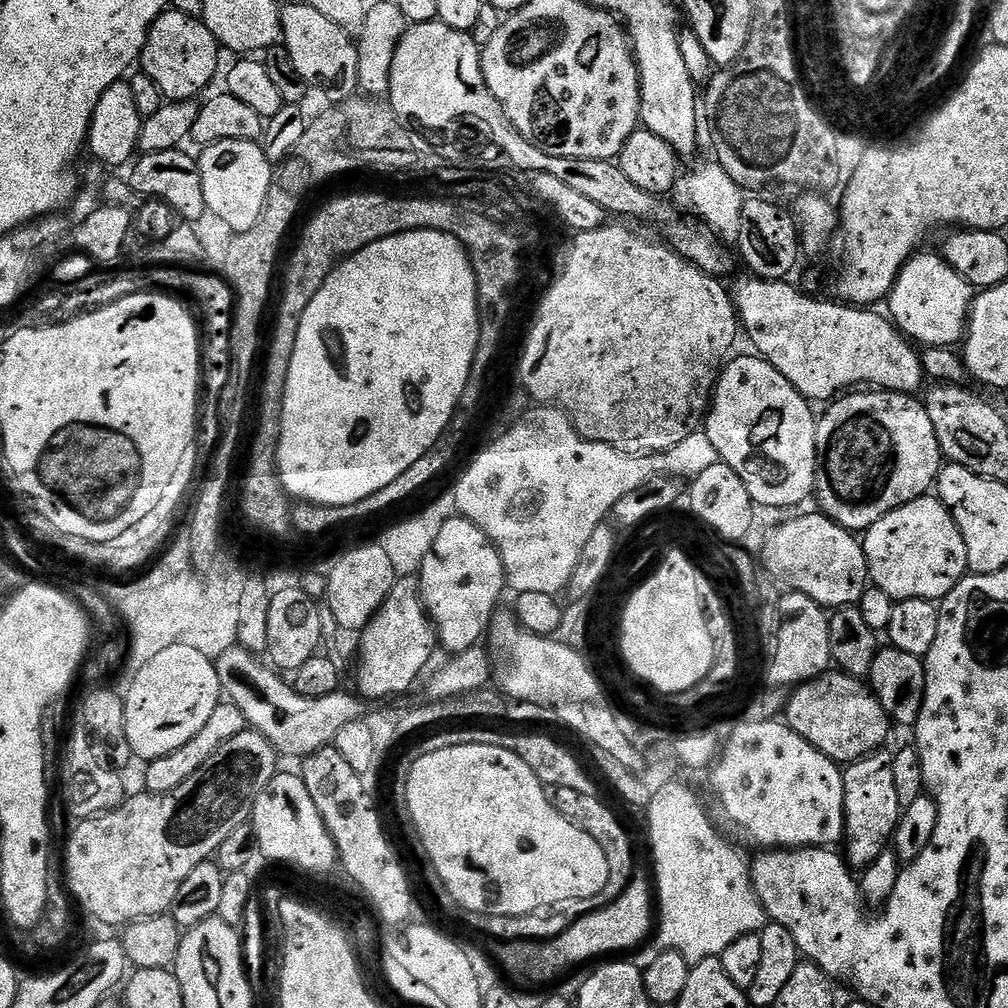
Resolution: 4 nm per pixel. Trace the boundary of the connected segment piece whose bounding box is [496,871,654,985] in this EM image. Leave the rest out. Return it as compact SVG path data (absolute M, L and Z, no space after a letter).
M637 871L624 887L623 894L606 906L595 908L590 914L578 918L564 932L546 940L505 940L497 943L496 960L500 968L516 984L552 984L564 976L568 968L576 968L595 956L608 958L611 952L628 954L644 939L649 939L654 928L654 884L644 872Z

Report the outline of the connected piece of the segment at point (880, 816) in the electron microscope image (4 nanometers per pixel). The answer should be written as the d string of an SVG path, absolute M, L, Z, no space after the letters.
M887 751L871 752L847 765L844 774L844 839L842 852L853 869L862 870L889 849L900 821L902 805L894 790L892 756Z

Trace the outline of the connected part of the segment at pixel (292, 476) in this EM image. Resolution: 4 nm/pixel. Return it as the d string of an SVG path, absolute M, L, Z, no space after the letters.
M427 228L387 236L341 260L336 269L324 279L318 294L310 298L310 306L306 306L300 316L298 338L294 342L294 354L290 358L290 370L286 374L276 470L288 496L296 502L321 504L327 508L345 508L378 494L378 490L386 490L390 482L402 478L402 474L406 474L406 470L410 470L410 466L414 466L414 462L418 462L418 458L422 458L422 454L426 454L426 450L430 450L430 446L438 442L441 434L448 431L448 425L457 415L456 407L461 407L464 391L468 389L468 380L473 376L476 366L481 315L480 291L476 285L472 258L458 240L445 232Z

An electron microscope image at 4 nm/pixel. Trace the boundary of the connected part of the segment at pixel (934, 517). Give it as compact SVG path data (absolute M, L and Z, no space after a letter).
M932 494L919 496L914 502L906 502L906 506L898 506L898 510L890 510L890 514L878 518L878 522L863 533L862 545L868 563L869 581L878 590L886 590L894 601L922 598L939 602L950 594L950 590L954 590L954 586L968 572L966 542L962 542L962 534L947 506Z

